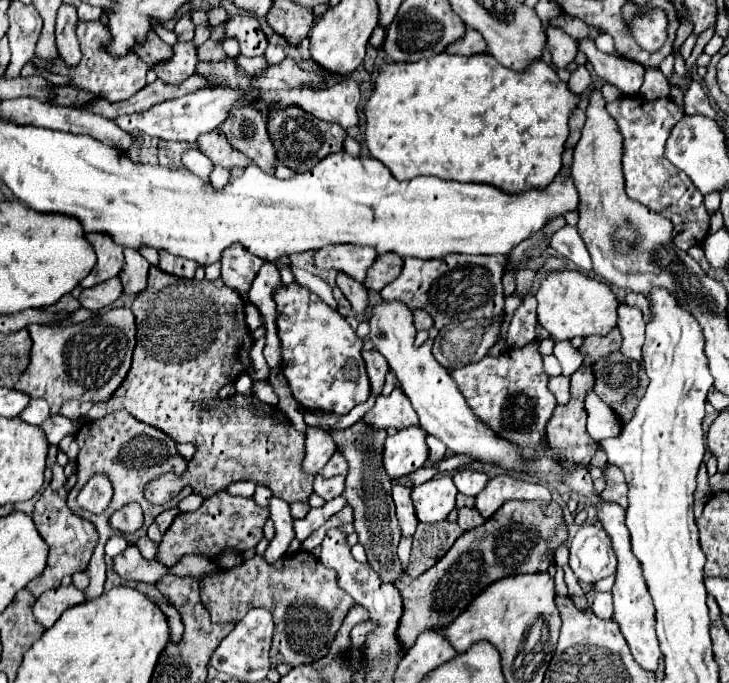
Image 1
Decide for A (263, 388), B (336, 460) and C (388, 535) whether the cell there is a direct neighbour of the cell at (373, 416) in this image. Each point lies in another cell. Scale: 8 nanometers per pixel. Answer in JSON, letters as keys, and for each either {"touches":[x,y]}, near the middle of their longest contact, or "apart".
{"A":"apart","B":"apart","C":{"touches":[372,425]}}

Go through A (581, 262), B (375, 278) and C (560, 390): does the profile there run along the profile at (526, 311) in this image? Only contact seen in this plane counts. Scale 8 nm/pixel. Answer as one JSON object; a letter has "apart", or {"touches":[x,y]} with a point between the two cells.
{"A":"apart","B":"apart","C":"apart"}

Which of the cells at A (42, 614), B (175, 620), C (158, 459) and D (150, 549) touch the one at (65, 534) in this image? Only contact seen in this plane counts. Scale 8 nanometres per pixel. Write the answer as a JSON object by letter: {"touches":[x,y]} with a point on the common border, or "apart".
{"A":{"touches":[48,590]},"B":"apart","C":{"touches":[84,519]},"D":"apart"}

